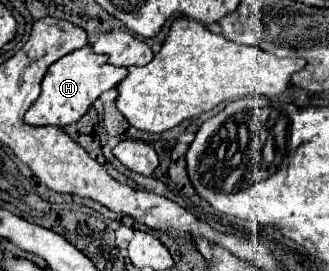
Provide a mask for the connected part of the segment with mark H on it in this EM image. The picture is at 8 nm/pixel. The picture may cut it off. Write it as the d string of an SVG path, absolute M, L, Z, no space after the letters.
M91 45L71 51L71 53L67 53L67 57L61 57L47 69L47 73L41 81L41 95L27 111L25 123L29 123L29 125L57 125L57 127L77 123L87 113L91 103L103 91L117 87L125 79L125 75L127 75L125 67L107 65L107 57L97 55L91 49Z

